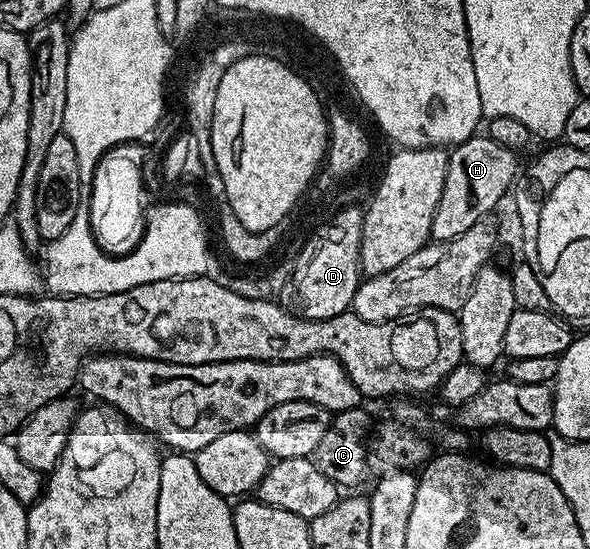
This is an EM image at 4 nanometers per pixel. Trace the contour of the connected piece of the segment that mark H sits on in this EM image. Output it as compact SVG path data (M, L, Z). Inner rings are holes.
M473 135L455 146L448 154L446 183L442 187L442 199L438 199L438 211L434 211L432 224L433 242L449 241L462 231L470 231L474 223L485 220L488 213L504 196L509 196L518 176L517 154L511 149L494 143L487 135Z

